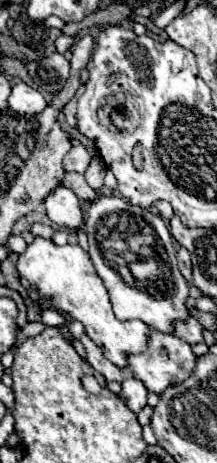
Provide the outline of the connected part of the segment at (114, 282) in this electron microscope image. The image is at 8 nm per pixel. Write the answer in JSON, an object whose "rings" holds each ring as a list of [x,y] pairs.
{"rings":[[[88,234],[88,244],[90,244],[90,250],[88,250],[90,260],[92,260],[92,264],[94,264],[96,272],[98,272],[98,276],[102,278],[102,282],[104,282],[104,286],[106,286],[106,290],[108,290],[110,304],[112,304],[114,314],[116,314],[118,320],[134,320],[134,318],[136,318],[136,320],[146,322],[146,324],[148,324],[150,328],[154,328],[154,330],[172,332],[172,322],[170,322],[170,320],[188,318],[188,310],[186,310],[186,306],[184,306],[184,300],[188,298],[188,284],[186,284],[186,280],[182,278],[182,274],[180,274],[180,270],[178,270],[178,266],[176,266],[176,250],[174,250],[172,244],[164,242],[164,244],[166,244],[166,250],[168,250],[170,274],[172,274],[172,280],[174,280],[172,292],[160,292],[160,290],[148,292],[148,290],[140,290],[140,288],[128,286],[128,284],[122,280],[122,276],[120,276],[114,268],[110,268],[110,266],[104,262],[104,256],[102,256],[98,244],[94,242],[94,236],[92,236],[92,234]]]}

